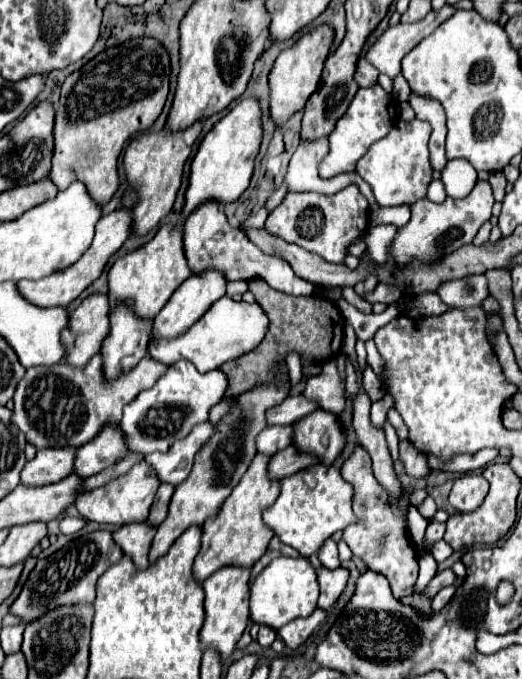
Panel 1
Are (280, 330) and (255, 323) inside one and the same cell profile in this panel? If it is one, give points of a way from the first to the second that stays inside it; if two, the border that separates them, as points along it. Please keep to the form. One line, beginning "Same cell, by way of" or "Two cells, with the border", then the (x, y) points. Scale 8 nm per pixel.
Two cells, with the border (250, 351), (253, 351), (263, 341), (270, 327), (270, 320), (268, 320), (265, 310), (259, 303), (255, 302)

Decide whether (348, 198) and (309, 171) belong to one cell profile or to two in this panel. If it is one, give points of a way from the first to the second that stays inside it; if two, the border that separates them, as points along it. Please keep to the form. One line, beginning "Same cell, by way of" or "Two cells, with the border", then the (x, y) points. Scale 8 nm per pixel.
Two cells, with the border (288, 192), (317, 192), (332, 195), (343, 190), (348, 184), (355, 183), (360, 188), (362, 195), (368, 200), (370, 211)

